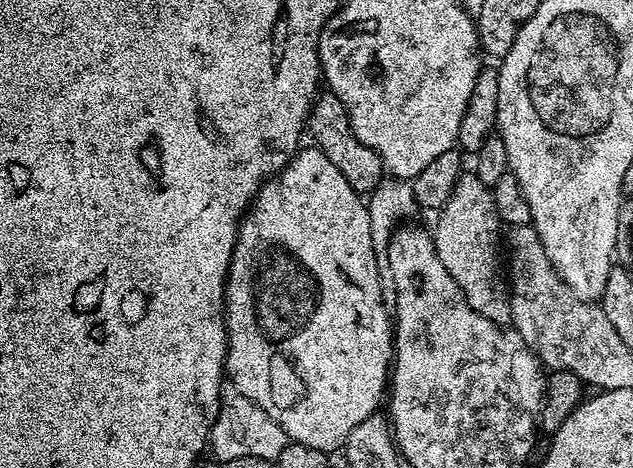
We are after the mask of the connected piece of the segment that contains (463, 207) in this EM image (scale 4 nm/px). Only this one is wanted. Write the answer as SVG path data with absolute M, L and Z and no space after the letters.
M464 172L453 187L448 201L438 211L437 218L439 218L439 222L436 223L435 229L433 228L437 259L441 259L441 263L445 263L445 271L449 271L449 275L453 275L457 287L461 287L461 291L465 295L469 307L473 307L473 311L477 311L477 315L483 315L496 327L510 326L511 295L508 282L505 280L504 266L503 269L499 266L501 218L495 206L494 192L485 183L481 183L481 179L477 179L474 172Z

